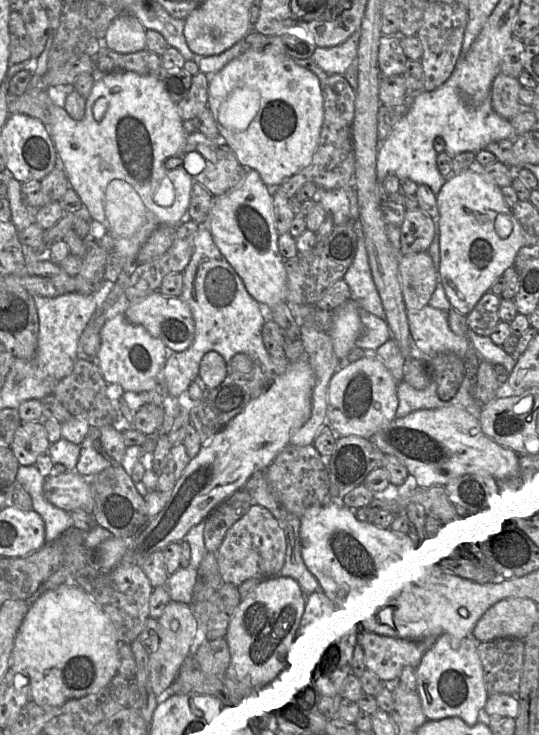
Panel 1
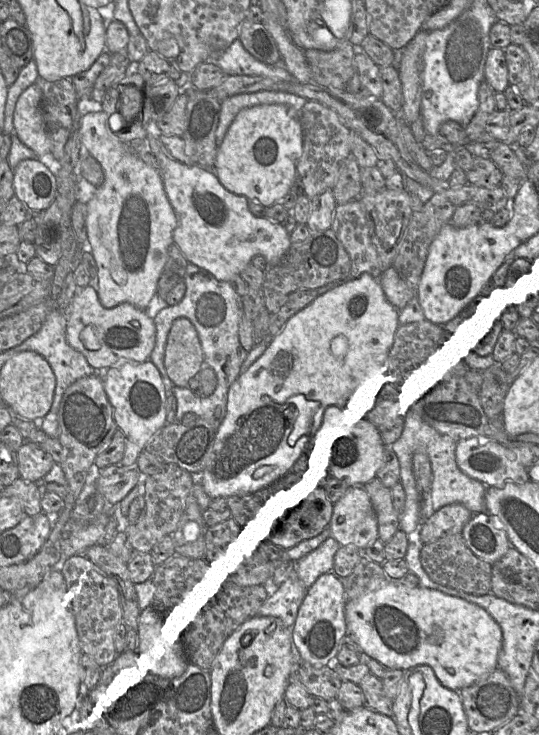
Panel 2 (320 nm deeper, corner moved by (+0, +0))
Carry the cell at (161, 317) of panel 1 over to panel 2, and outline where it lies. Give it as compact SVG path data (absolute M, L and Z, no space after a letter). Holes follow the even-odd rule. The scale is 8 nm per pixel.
M90 286L79 289L74 295L66 324L66 341L80 352L95 370L108 369L122 358L138 363L149 360L155 345L155 325L146 311L129 303L121 303L114 308L104 308L97 291Z

